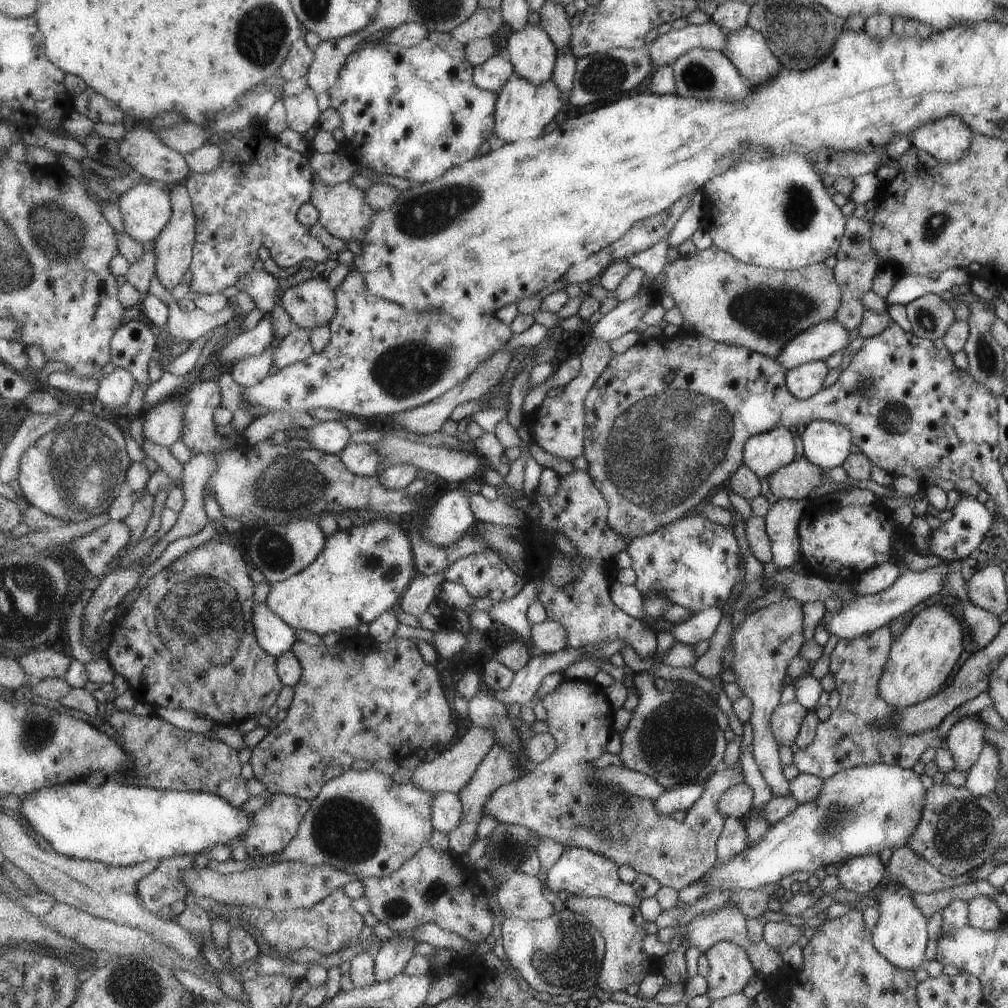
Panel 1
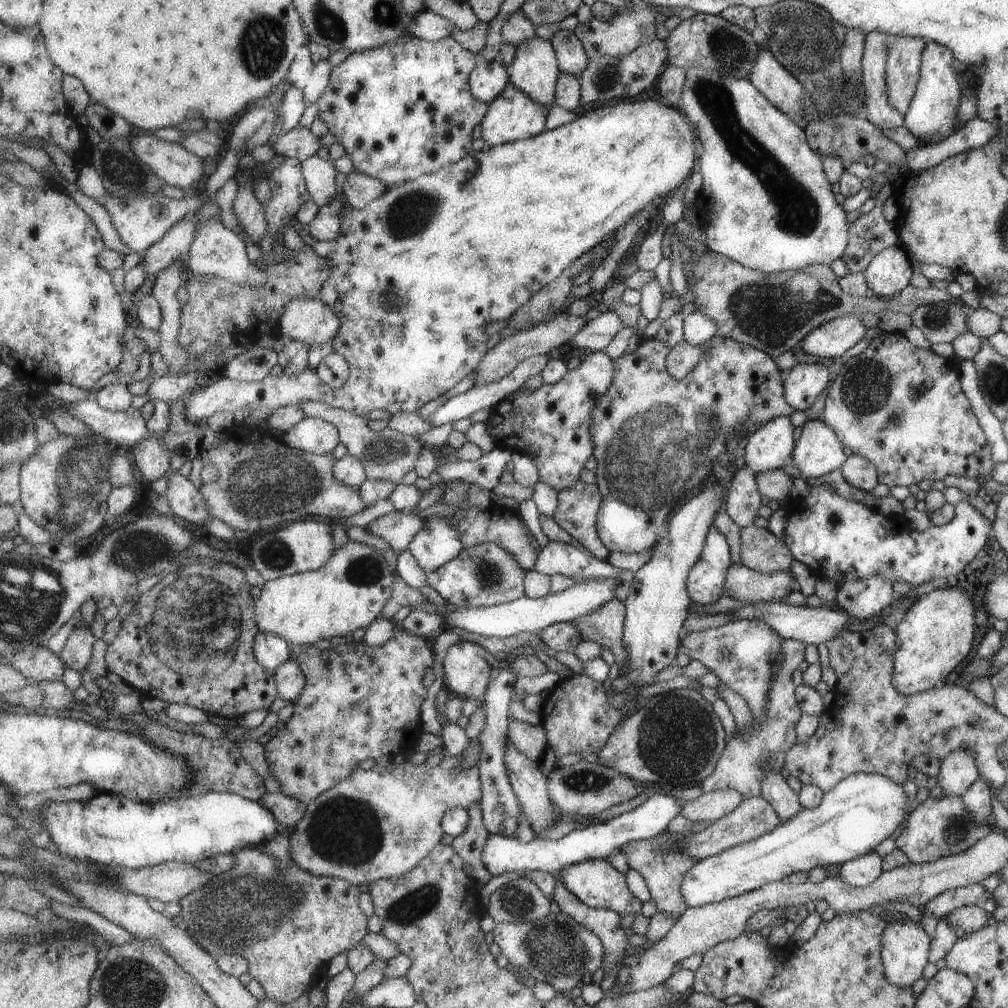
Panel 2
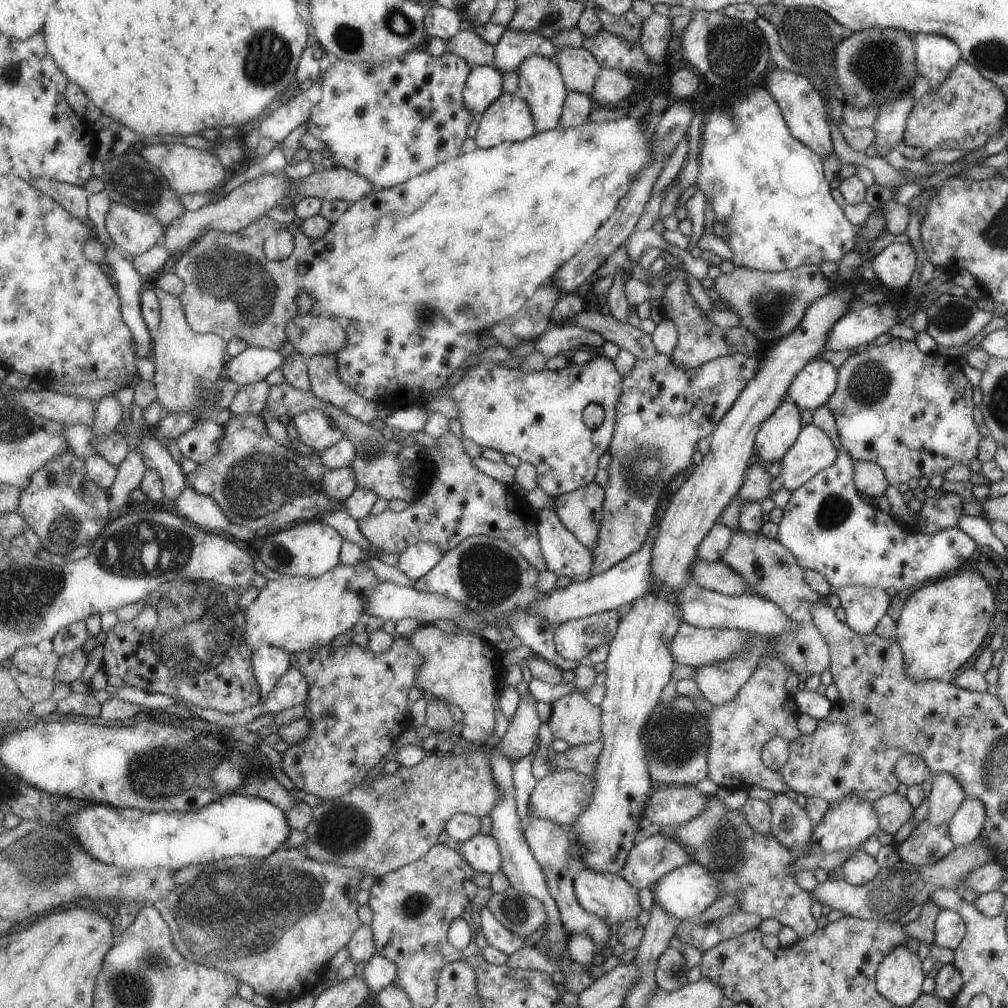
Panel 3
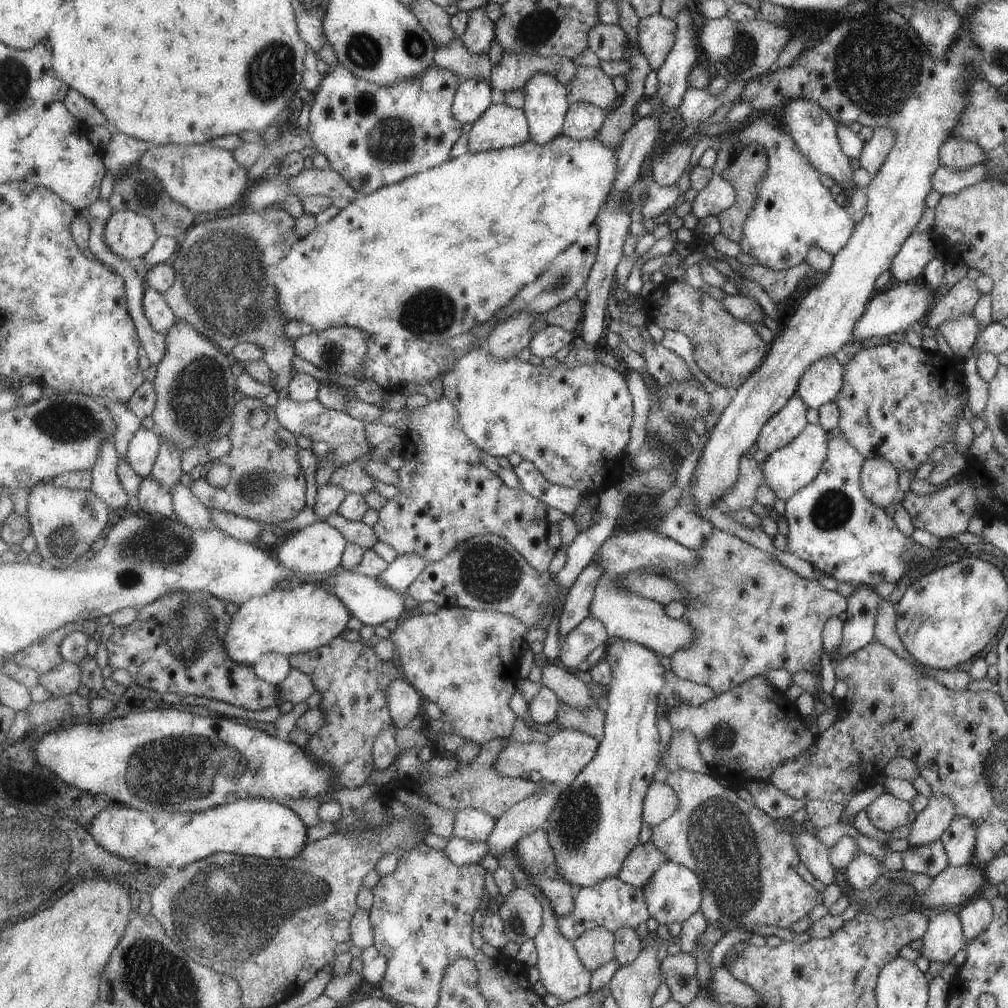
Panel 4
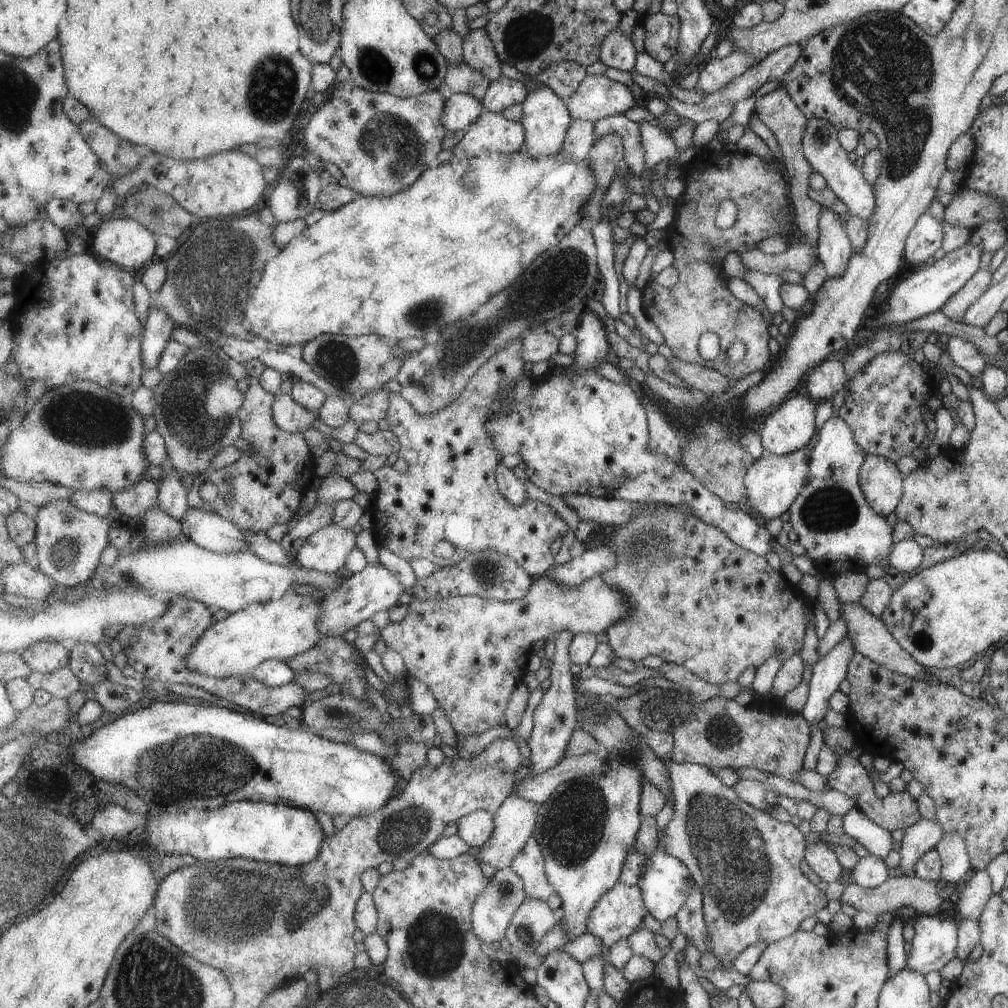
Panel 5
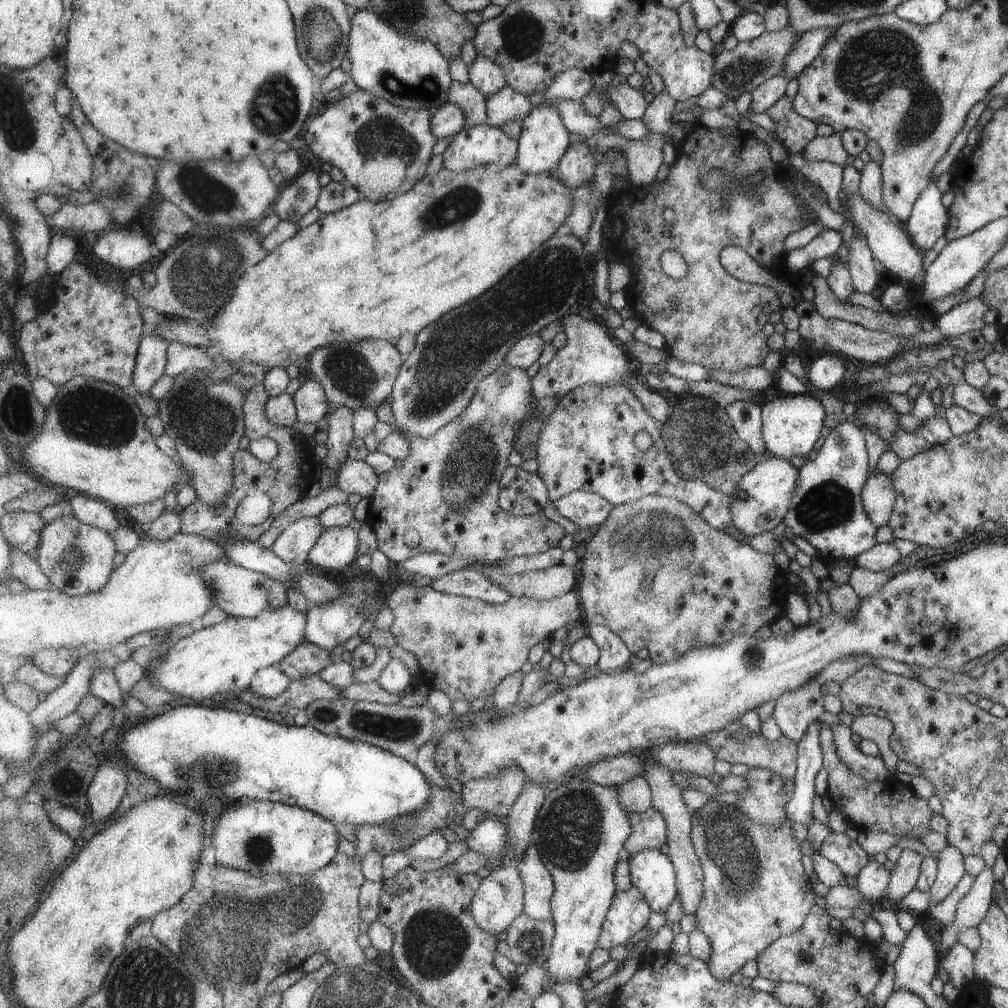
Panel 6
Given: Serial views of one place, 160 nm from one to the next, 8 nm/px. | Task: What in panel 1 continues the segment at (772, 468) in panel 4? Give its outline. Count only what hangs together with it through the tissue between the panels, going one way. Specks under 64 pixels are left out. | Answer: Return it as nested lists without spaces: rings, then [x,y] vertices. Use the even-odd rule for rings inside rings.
[[[812,420],[798,434],[800,455],[823,471],[842,465],[850,454],[850,429],[831,421]]]

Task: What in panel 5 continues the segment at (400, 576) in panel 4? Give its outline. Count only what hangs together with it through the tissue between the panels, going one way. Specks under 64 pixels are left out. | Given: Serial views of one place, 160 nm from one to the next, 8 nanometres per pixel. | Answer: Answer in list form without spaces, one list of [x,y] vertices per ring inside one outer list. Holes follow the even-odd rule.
[[[380,563],[370,564],[362,572],[353,573],[335,592],[323,596],[323,612],[319,616],[317,629],[325,638],[339,638],[349,629],[358,628],[359,624],[370,619],[373,614],[399,606],[403,592],[405,593],[405,586],[395,572]]]

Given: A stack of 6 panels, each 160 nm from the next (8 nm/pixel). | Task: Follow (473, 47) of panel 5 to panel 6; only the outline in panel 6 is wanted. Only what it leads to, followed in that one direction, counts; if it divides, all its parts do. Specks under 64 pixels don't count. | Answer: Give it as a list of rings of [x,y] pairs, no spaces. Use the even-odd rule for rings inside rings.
[[[477,54],[470,66],[471,81],[487,98],[508,85],[505,70],[484,54]]]

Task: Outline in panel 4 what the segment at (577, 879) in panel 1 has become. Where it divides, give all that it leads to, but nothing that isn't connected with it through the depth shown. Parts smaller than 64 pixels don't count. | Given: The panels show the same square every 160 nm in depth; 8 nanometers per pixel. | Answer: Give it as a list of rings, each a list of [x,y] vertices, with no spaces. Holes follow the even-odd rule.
[[[618,876],[602,880],[592,887],[576,889],[574,903],[575,910],[568,917],[559,918],[562,933],[573,942],[584,932],[597,927],[616,933],[621,927],[639,928],[652,917],[644,888],[623,882]]]

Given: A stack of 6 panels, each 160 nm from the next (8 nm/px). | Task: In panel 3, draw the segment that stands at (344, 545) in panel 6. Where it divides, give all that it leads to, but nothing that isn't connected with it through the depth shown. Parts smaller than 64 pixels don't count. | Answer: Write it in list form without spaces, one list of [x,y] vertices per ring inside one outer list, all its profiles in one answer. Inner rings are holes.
[[[313,519],[282,531],[270,531],[264,536],[259,558],[268,568],[283,576],[318,577],[341,563],[343,543],[344,536],[335,527]]]

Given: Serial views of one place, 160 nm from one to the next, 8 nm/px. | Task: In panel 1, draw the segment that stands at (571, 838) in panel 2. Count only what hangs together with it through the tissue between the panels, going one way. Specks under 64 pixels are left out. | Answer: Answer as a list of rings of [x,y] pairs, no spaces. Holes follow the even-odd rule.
[[[685,784],[674,787],[661,795],[656,801],[660,813],[670,815],[675,810],[688,811],[704,795],[705,784]]]

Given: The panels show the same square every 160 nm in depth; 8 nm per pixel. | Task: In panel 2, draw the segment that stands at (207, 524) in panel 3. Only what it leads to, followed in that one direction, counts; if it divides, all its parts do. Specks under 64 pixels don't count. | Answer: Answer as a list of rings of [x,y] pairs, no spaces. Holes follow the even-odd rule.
[[[168,471],[168,487],[165,492],[165,496],[169,502],[171,508],[171,515],[184,518],[195,524],[204,525],[213,515],[210,514],[208,504],[204,494],[195,486],[195,483],[189,476],[181,476],[181,472]]]

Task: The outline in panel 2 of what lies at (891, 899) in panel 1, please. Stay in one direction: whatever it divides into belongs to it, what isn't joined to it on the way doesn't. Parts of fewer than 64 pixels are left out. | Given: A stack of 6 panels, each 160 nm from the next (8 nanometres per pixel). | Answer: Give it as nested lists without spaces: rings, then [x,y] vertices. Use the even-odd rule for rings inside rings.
[[[908,916],[902,921],[888,923],[881,944],[882,971],[886,979],[901,988],[911,987],[927,964],[927,948],[930,948],[927,934],[921,930],[921,925],[911,921]]]

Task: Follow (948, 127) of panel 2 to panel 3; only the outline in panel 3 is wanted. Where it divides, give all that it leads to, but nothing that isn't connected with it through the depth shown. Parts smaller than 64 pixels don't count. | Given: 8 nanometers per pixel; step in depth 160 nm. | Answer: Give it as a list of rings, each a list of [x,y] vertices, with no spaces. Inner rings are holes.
[[[917,33],[912,36],[916,40],[914,52],[917,72],[927,78],[930,89],[936,89],[950,75],[961,59],[960,48],[947,37],[934,34]]]

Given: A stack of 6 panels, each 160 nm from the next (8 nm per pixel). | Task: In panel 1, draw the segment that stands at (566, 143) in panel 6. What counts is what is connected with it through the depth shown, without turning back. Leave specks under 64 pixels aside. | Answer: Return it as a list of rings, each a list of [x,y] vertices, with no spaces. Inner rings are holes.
[[[527,24],[507,38],[507,49],[515,65],[517,76],[525,77],[536,85],[552,78],[558,45],[540,24]]]

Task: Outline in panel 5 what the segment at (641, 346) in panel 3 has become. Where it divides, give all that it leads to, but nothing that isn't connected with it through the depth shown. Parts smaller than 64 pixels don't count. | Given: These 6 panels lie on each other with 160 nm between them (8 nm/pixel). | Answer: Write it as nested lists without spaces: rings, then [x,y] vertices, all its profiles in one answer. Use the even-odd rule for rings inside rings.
[[[676,357],[675,360],[671,360],[670,364],[671,370],[677,372],[679,378],[685,378],[685,382],[691,382],[691,386],[695,386],[696,390],[701,390],[709,398],[715,394],[723,394],[731,384],[737,382],[721,374],[719,370],[712,370],[696,363],[683,362]]]

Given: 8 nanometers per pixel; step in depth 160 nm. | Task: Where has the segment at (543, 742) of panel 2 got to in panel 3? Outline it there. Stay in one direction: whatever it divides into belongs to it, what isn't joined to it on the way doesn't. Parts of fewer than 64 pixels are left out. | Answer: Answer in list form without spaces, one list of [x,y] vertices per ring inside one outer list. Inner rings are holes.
[[[533,696],[519,700],[515,718],[508,723],[501,744],[495,748],[501,749],[515,762],[531,754],[538,743],[539,726],[543,721],[539,720],[536,704],[537,700]]]

